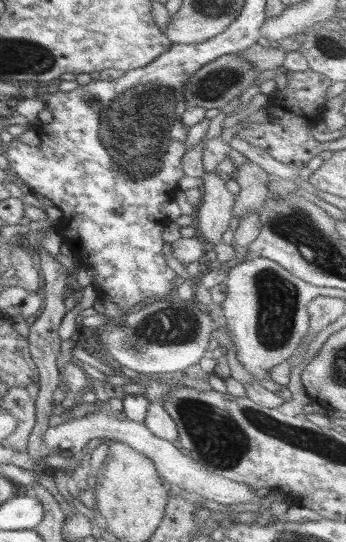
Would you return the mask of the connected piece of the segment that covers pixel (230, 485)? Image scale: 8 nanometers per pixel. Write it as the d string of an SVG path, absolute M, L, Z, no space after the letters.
M98 411L82 418L69 419L60 425L49 427L43 433L43 442L52 454L79 455L88 443L95 439L103 439L107 442L118 442L130 446L134 451L149 457L155 465L157 472L170 484L182 486L182 489L190 493L197 493L205 499L216 501L222 505L239 503L260 503L260 497L255 495L256 490L245 483L238 483L226 477L216 475L194 461L190 455L186 455L178 449L173 442L156 437L143 423L134 421L120 421L110 412Z

